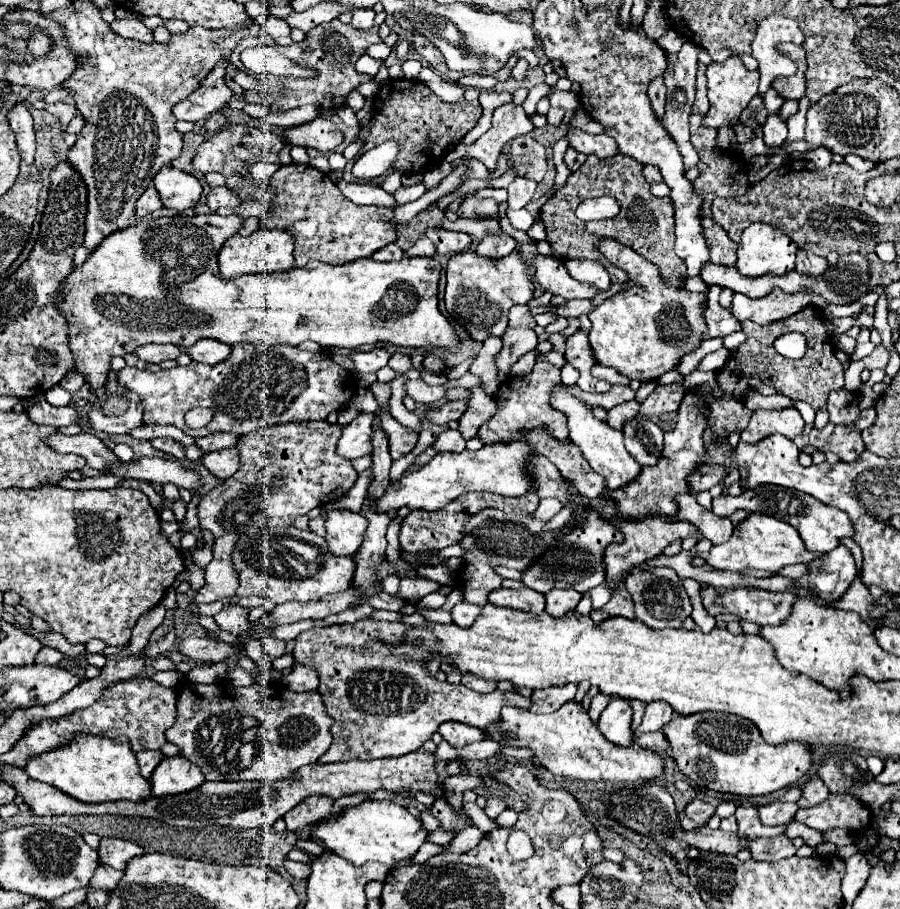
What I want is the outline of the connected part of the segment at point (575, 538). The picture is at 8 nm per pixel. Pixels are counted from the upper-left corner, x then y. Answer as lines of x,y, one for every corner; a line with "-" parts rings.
590,512
586,516
586,522
560,538
552,550
546,552
544,558
540,558
532,568
528,568
522,574
524,586
546,594
548,590
554,588
574,588
578,592
586,592
598,584
604,582
604,562
602,562
602,552
606,544
610,542
620,542
622,534
616,526
600,518
596,512

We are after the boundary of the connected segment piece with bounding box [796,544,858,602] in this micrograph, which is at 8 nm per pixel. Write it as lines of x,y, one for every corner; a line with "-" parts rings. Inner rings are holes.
838,546
828,552
826,558
816,558
808,564
808,574
796,582
816,592
826,602
838,600
852,580
858,576
858,568
852,552
846,546

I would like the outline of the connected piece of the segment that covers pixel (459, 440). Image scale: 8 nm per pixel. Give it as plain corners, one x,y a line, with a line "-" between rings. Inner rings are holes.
444,430
438,438
436,438
436,442
434,442
434,446
432,446
436,452
462,452
464,448
466,448
466,440
464,440
464,436
460,434
460,430

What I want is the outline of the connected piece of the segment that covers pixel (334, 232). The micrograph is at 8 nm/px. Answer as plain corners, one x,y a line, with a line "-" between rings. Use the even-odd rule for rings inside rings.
310,164
280,166
272,176
276,198
260,216
258,228
276,228
290,232
296,242
296,266
306,266
308,260
326,264
346,264
358,258
370,258
376,250
396,242
392,236
392,208
356,206
350,202
328,174

